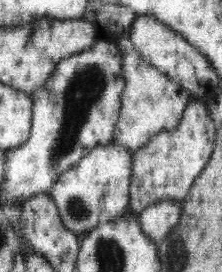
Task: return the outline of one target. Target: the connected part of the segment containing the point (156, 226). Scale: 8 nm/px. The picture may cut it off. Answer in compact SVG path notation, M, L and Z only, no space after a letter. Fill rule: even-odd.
M163 200L140 212L138 222L148 238L160 243L172 233L178 221L182 219L183 211L183 201Z

